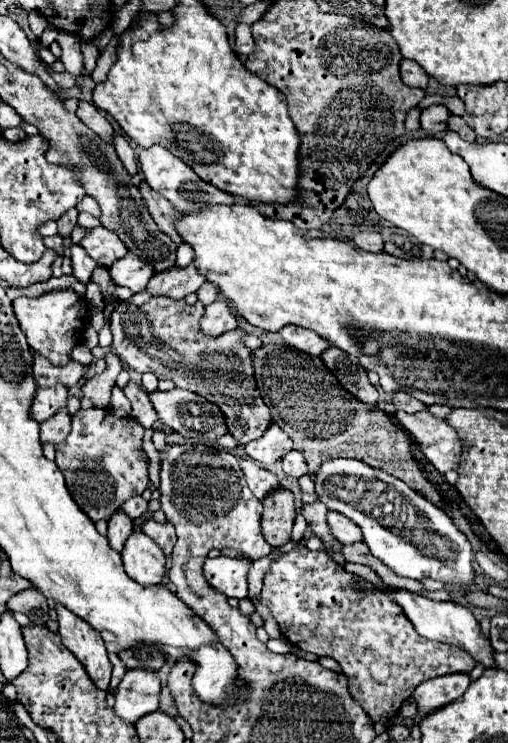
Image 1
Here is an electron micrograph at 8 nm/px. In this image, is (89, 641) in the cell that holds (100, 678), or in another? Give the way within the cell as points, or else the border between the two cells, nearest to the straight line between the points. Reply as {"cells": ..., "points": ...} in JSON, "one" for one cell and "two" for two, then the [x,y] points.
{"cells":"one","points":[[95,676]]}

